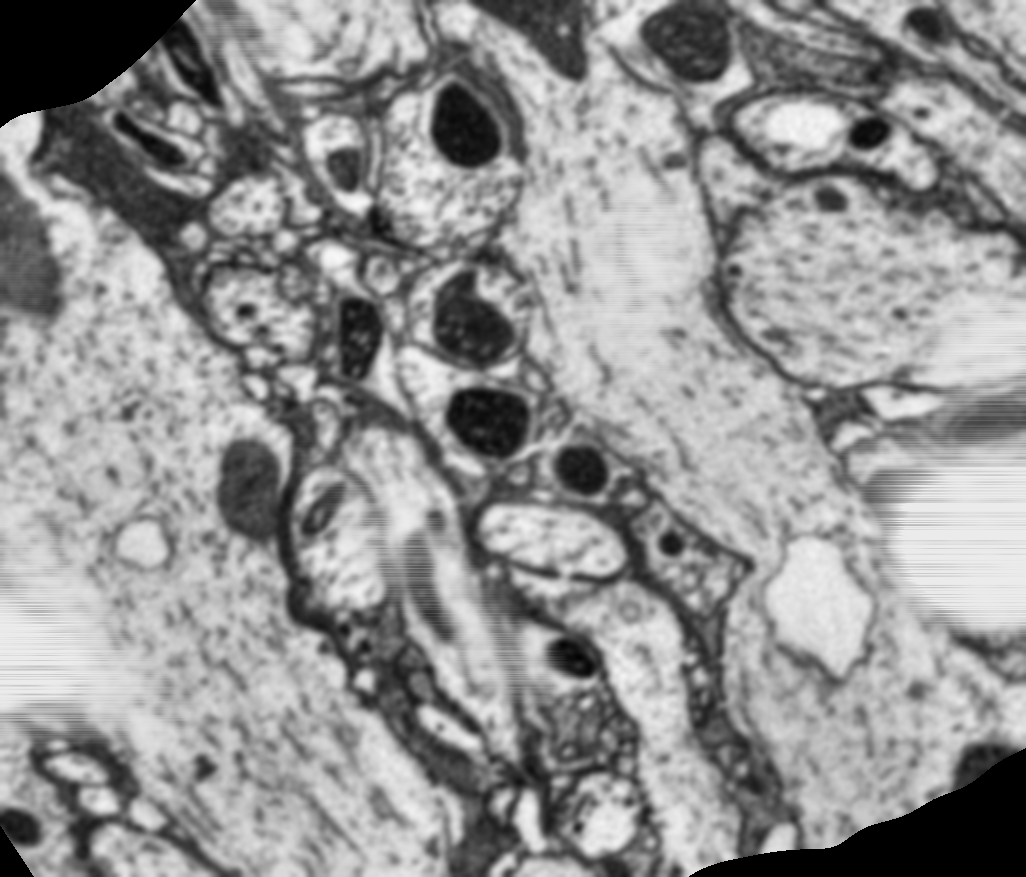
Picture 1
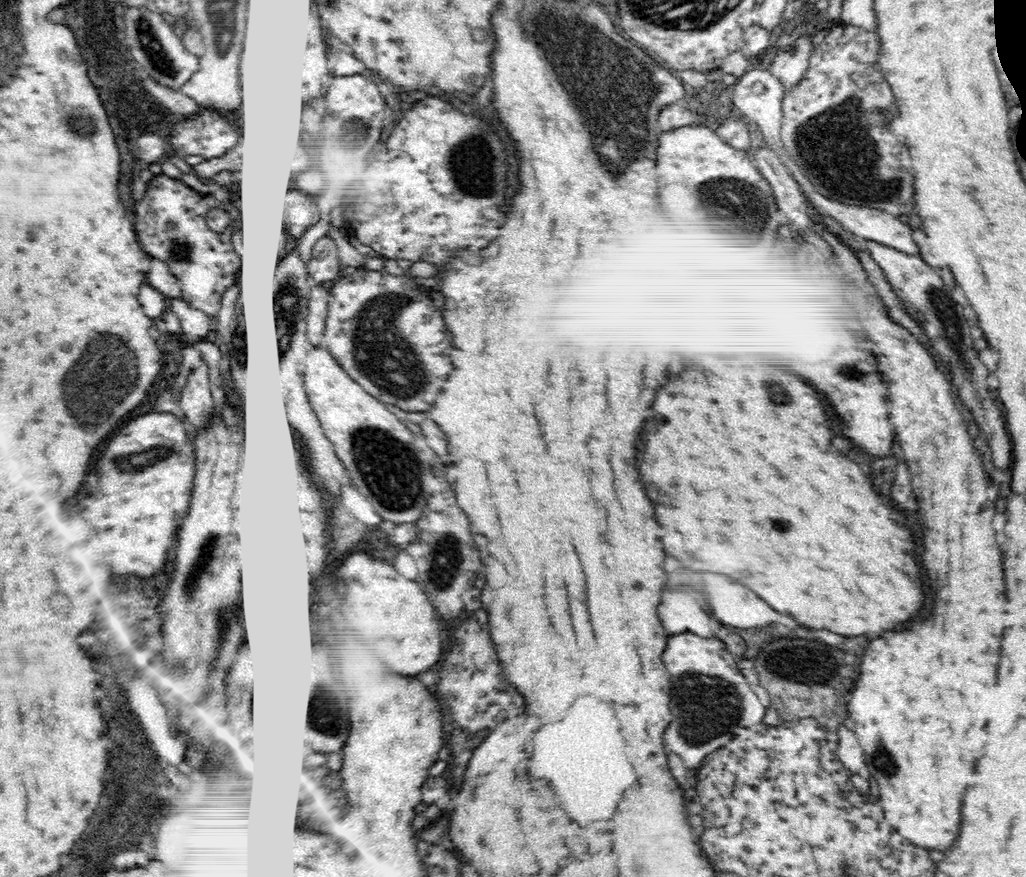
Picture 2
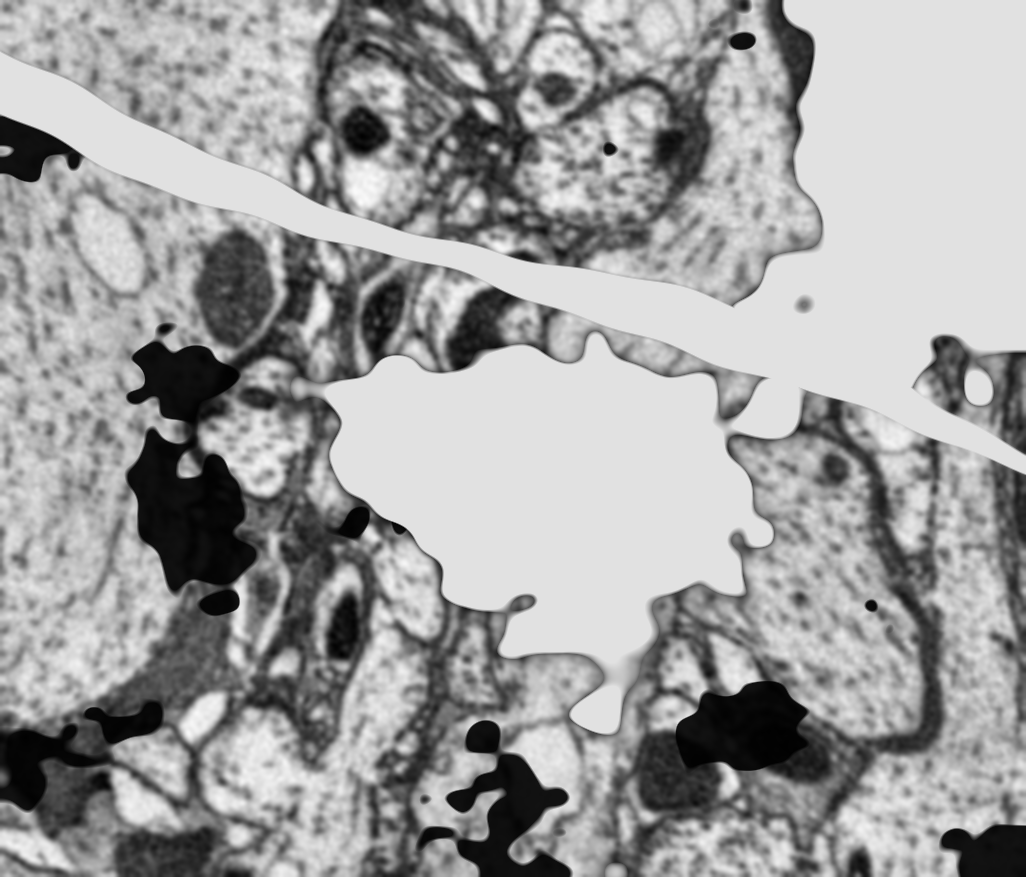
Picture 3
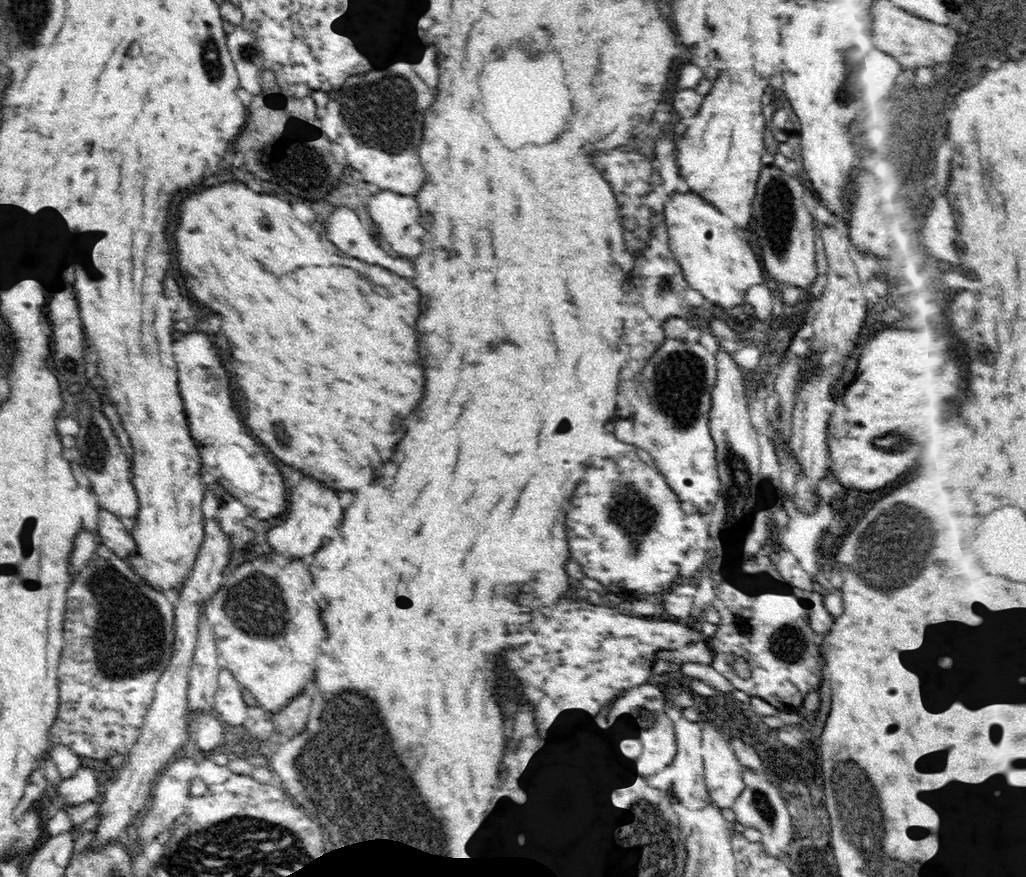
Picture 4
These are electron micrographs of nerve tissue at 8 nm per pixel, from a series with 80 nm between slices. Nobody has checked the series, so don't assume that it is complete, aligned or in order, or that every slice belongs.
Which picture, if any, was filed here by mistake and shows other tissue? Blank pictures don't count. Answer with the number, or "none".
none

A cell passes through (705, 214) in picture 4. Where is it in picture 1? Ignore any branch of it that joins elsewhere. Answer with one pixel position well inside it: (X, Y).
(560, 537)

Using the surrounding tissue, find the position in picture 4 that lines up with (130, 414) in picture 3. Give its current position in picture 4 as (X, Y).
(1017, 385)

